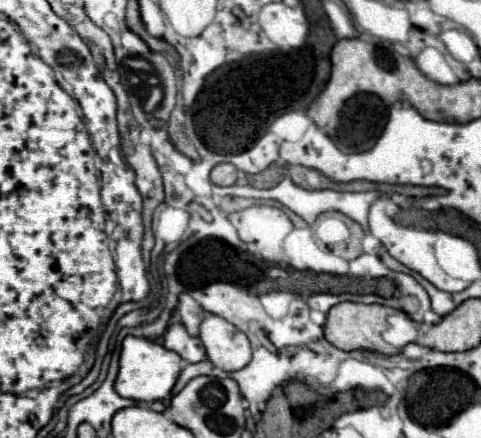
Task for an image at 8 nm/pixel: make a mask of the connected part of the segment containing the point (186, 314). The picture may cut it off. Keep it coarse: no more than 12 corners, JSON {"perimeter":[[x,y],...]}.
{"perimeter":[[187,292],[179,296],[177,314],[193,336],[207,316]]}

